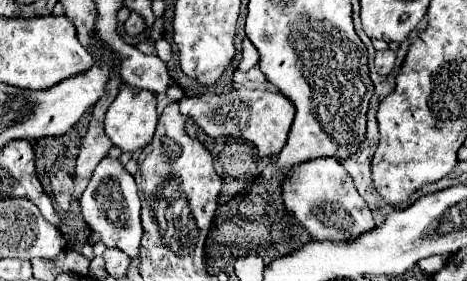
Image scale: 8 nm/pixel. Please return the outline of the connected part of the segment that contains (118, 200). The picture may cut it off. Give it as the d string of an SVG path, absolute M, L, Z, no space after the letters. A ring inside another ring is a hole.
M103 159L89 179L87 189L81 193L81 211L93 233L101 237L105 247L117 247L131 259L139 259L139 245L143 237L141 227L141 201L137 195L135 179L123 169L117 159Z

